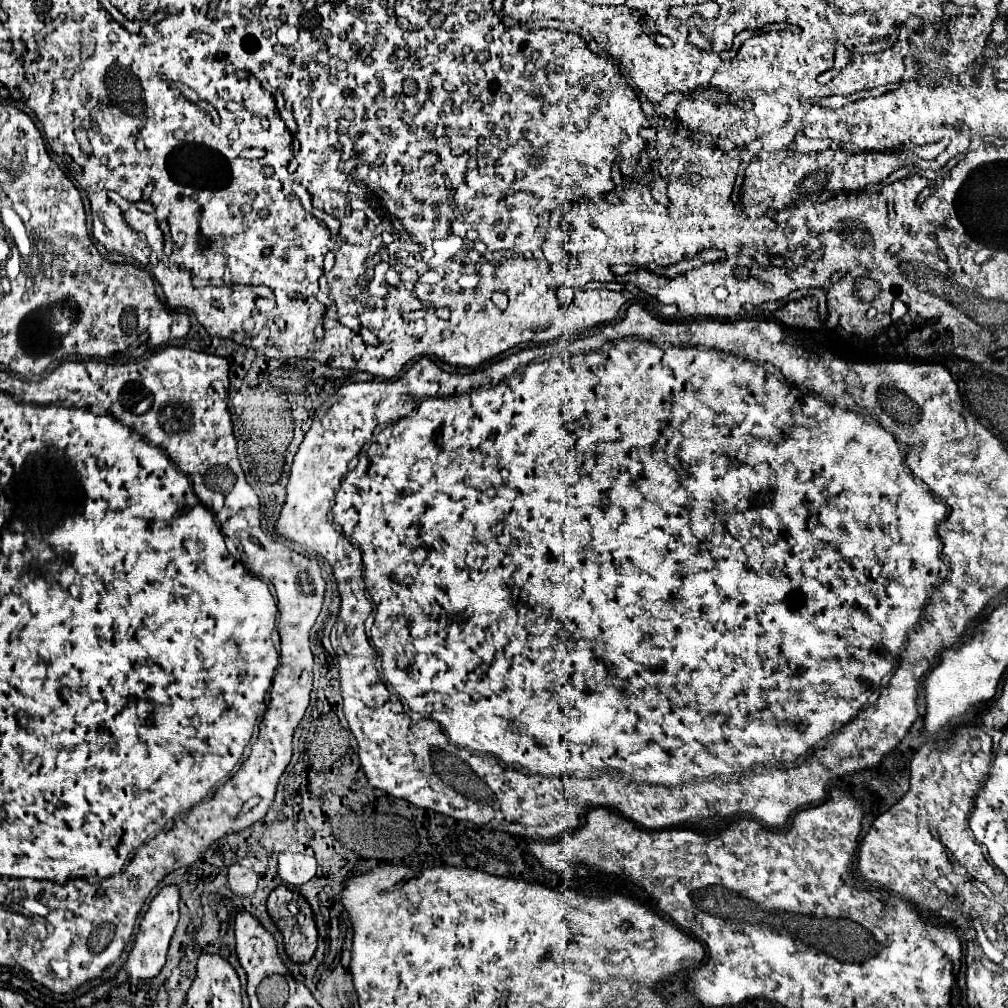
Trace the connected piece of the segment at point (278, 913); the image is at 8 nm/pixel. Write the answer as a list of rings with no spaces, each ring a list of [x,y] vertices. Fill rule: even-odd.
[[[286,884],[282,888],[286,888],[288,894],[284,894],[284,896],[270,894],[268,896],[268,902],[266,902],[268,914],[272,916],[272,920],[276,922],[278,930],[284,936],[284,946],[286,946],[286,954],[290,956],[290,960],[296,964],[302,964],[314,956],[316,942],[318,942],[314,912],[300,894],[292,892]],[[290,900],[296,900],[296,904],[300,908],[298,914],[292,914],[288,910]]]

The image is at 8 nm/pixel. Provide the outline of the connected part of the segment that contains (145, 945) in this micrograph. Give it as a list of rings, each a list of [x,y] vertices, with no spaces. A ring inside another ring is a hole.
[[[168,884],[150,902],[150,908],[146,910],[146,914],[142,918],[142,924],[140,924],[140,930],[136,934],[136,942],[134,942],[128,958],[126,958],[126,964],[124,964],[124,972],[126,972],[124,980],[138,982],[138,980],[148,980],[148,978],[154,978],[154,976],[160,974],[160,970],[166,962],[166,952],[168,952],[170,938],[172,938],[174,928],[178,924],[178,900],[180,900],[178,886]]]

